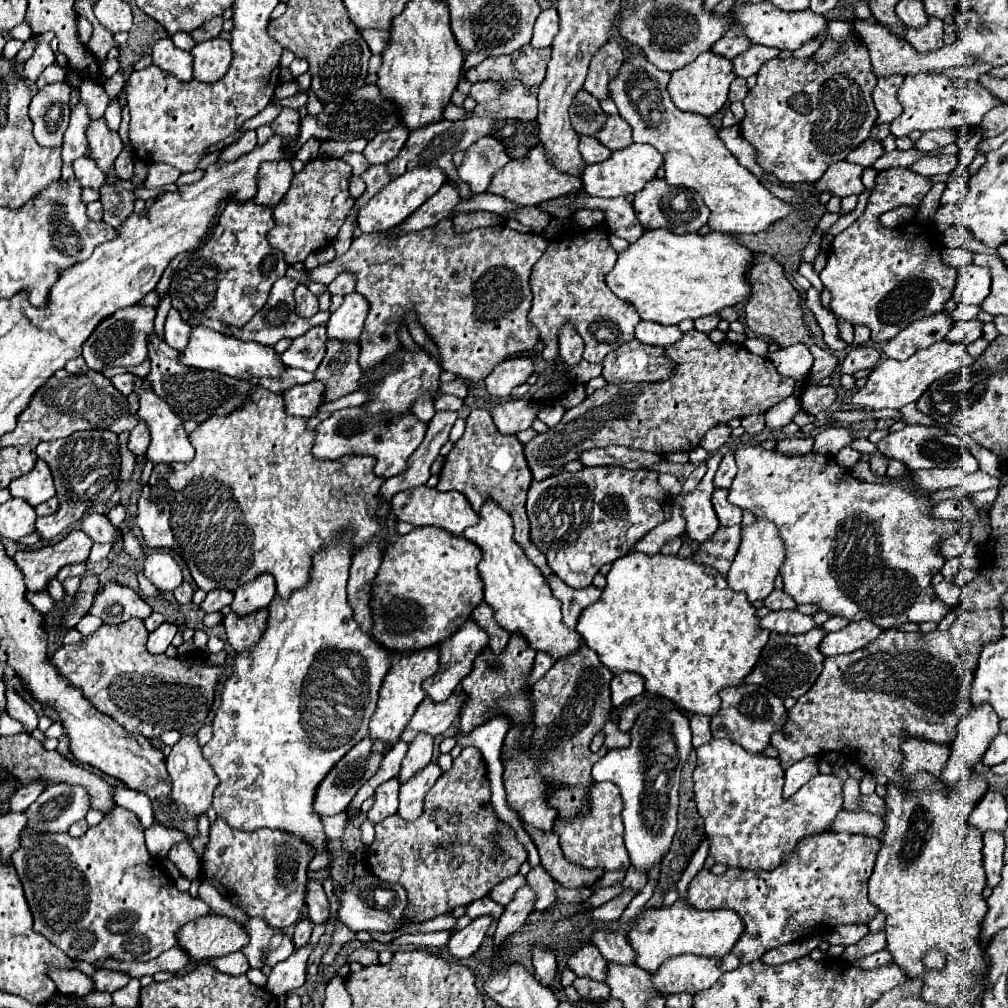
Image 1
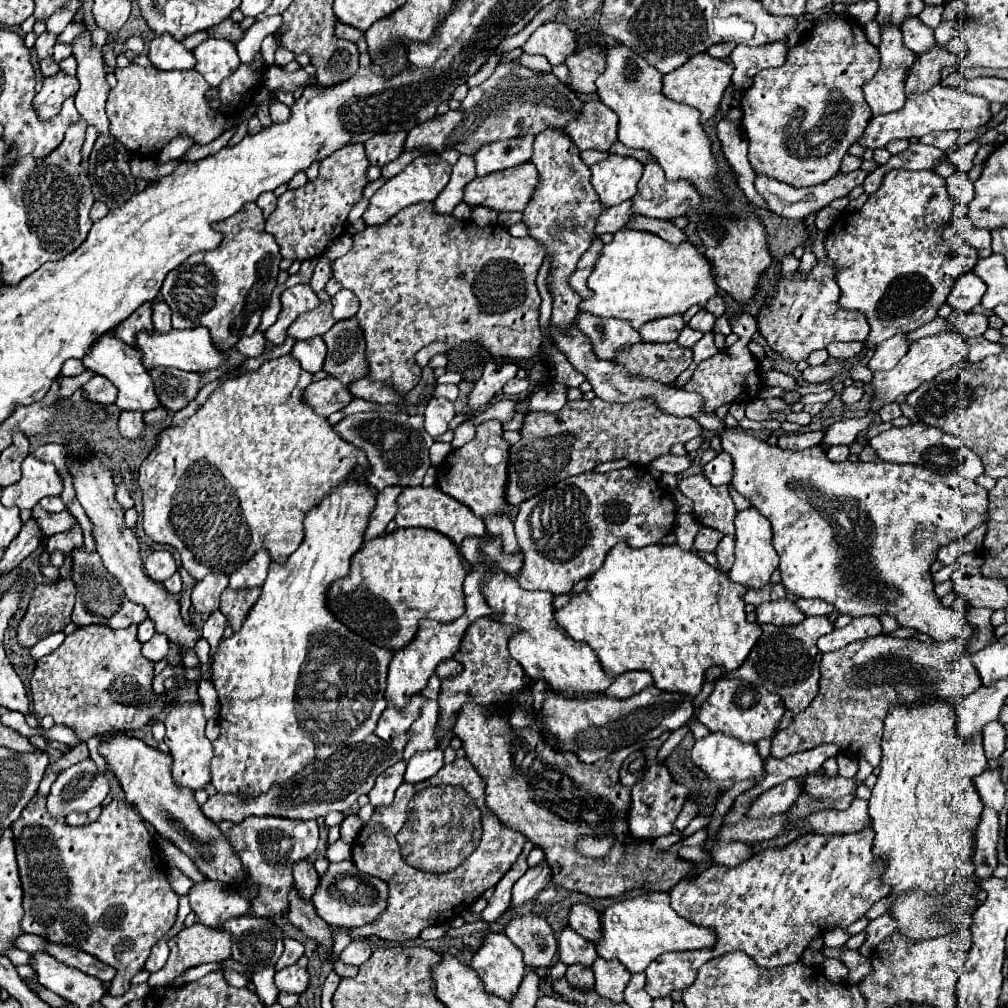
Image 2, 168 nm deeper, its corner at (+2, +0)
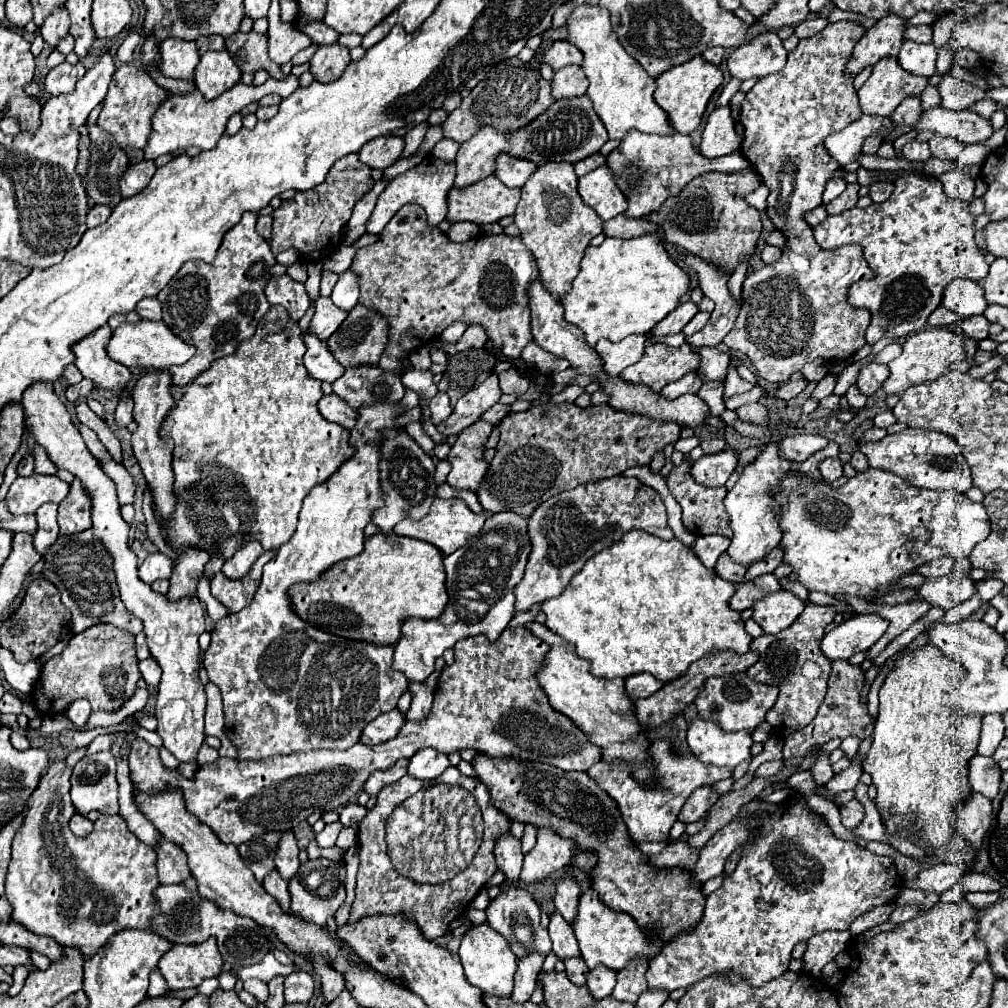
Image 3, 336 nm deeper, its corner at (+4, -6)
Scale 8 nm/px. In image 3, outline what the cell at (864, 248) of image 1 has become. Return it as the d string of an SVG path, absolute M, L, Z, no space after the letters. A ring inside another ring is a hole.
M902 176L894 182L892 196L882 204L870 204L868 208L850 208L838 216L828 216L814 228L814 240L826 250L840 248L844 244L860 244L868 266L874 270L870 280L858 280L848 288L848 302L856 308L866 308L872 314L872 322L866 330L866 342L872 346L882 338L906 338L926 328L930 314L940 306L942 294L956 278L980 280L988 274L984 254L974 242L974 216L968 212L968 202L950 200L942 190L938 178L928 176Z

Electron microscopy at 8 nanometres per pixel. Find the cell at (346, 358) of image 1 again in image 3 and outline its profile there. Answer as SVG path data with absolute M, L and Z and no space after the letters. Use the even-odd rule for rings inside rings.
M356 306L350 310L350 314L346 316L344 324L326 340L328 350L334 354L334 358L344 366L344 368L354 368L354 366L362 366L362 364L370 364L376 366L380 360L380 354L386 346L386 338L388 338L388 326L386 320L376 314L370 312L364 306Z

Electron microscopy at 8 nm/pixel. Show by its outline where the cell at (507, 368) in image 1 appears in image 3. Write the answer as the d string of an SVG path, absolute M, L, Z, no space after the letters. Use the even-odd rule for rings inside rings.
M492 374L478 388L470 390L456 402L454 412L448 416L446 422L438 426L438 432L442 432L444 436L460 434L466 426L474 424L482 412L494 406L500 396L502 396L502 390L498 386L498 374Z

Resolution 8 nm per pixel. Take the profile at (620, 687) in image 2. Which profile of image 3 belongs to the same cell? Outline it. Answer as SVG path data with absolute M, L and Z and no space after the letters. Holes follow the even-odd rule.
M642 672L642 674L634 674L634 676L630 676L630 678L626 680L626 694L628 694L628 698L630 698L632 702L636 702L636 700L640 700L640 698L646 698L646 696L654 694L654 692L660 690L662 686L664 686L664 684L658 682L652 674Z

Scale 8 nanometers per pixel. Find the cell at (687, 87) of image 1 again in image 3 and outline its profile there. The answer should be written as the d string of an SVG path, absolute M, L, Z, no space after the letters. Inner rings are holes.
M696 56L696 58L688 60L686 64L674 66L672 70L666 70L664 74L660 74L656 78L656 84L658 84L656 92L654 92L656 104L662 110L666 110L676 132L690 134L700 124L710 96L722 84L722 72L720 72L718 66L706 62L702 56Z

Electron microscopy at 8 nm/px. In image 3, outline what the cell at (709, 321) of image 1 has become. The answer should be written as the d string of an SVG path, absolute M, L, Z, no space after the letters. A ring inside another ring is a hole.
M698 312L690 322L688 322L688 326L682 330L686 336L690 336L690 334L696 334L696 330L702 330L702 326L706 324L710 320L710 314L708 312Z

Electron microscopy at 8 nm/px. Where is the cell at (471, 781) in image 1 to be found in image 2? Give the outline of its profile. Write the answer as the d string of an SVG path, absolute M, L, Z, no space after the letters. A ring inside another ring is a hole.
M456 758L452 764L446 764L438 774L427 781L428 784L452 784L452 786L462 786L468 790L468 794L476 800L480 812L482 812L482 840L478 848L452 872L446 874L432 874L432 872L422 872L406 864L406 860L400 856L400 848L396 844L396 834L404 826L404 820L408 818L408 802L416 792L420 792L426 782L420 784L408 784L404 782L396 790L396 798L390 806L376 806L372 818L368 824L360 830L352 844L352 860L358 866L360 874L366 876L376 876L388 884L388 908L384 908L378 918L362 928L350 928L350 938L370 938L376 936L380 940L392 940L392 942L410 942L420 936L420 932L428 926L436 924L448 924L454 920L458 914L470 910L474 900L484 894L484 890L494 888L504 876L504 870L508 870L508 864L516 860L516 856L522 852L522 846L526 838L504 826L498 816L486 806L486 784L482 776L476 772L476 768L470 764L468 758Z

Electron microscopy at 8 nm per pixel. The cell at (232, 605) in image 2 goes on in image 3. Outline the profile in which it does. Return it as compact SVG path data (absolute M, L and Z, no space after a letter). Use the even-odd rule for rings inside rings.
M264 552L264 554L256 560L256 564L252 566L252 570L250 570L244 578L240 578L240 580L228 580L222 572L216 574L216 576L212 578L212 584L210 584L212 596L214 596L220 604L224 604L230 614L236 614L238 610L246 608L246 604L252 602L252 598L254 598L254 594L256 594L256 590L258 590L258 586L260 586L262 566L264 566L274 554L276 554L276 552Z

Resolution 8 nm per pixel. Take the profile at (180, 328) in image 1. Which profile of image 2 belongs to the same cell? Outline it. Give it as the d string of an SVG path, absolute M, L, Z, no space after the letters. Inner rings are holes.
M156 296L156 300L152 300L152 322L154 328L158 332L170 332L170 308L168 304L164 304L164 300L160 296Z

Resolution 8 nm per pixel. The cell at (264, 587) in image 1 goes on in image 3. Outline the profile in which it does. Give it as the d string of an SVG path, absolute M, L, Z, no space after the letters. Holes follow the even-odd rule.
M248 542L244 548L240 548L234 558L230 558L228 562L224 562L222 572L226 574L226 578L242 578L242 574L250 572L250 566L260 558L260 554L264 552L260 542Z

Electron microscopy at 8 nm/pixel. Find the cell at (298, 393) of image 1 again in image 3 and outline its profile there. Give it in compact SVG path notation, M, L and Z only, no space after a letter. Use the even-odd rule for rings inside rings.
M326 394L322 396L322 400L318 402L320 414L328 420L328 422L336 422L348 430L354 428L356 424L356 410L352 410L342 398L338 398L336 394Z

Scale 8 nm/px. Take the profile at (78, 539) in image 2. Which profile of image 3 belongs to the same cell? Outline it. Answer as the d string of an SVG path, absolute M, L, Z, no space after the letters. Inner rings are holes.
M78 480L72 482L70 494L58 508L58 526L60 536L80 534L90 528L90 500Z

